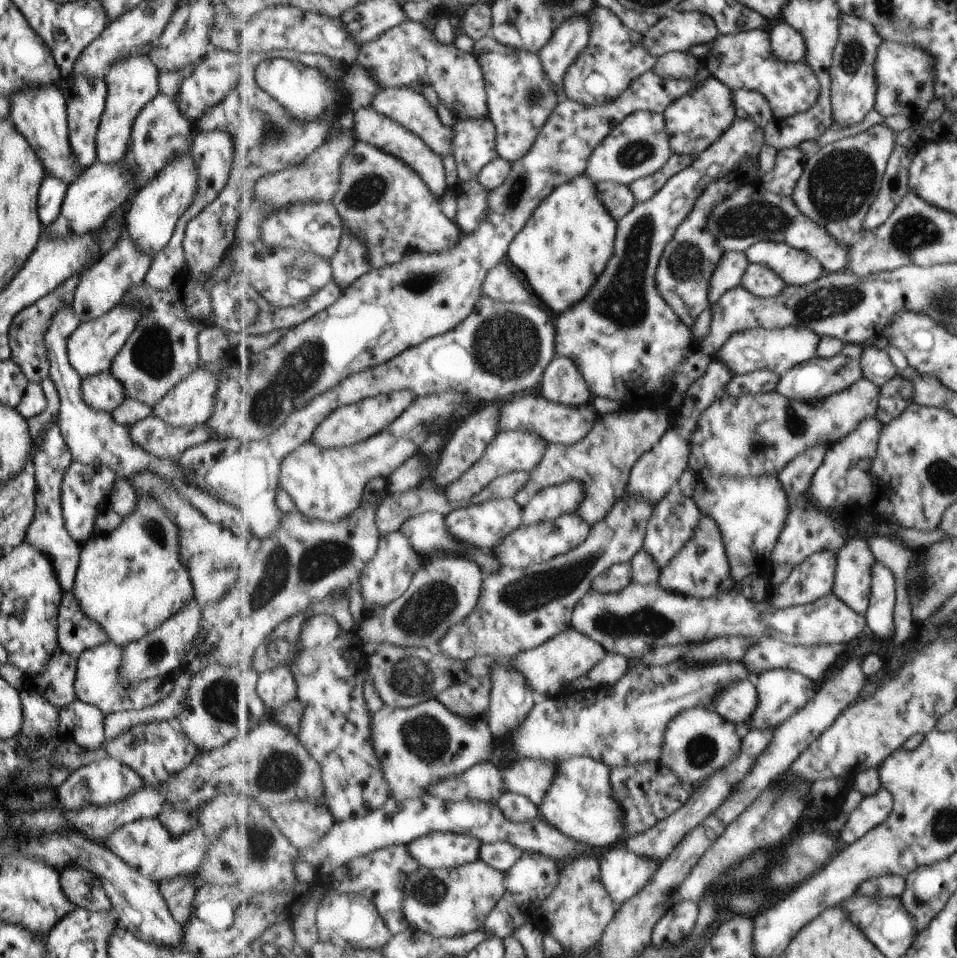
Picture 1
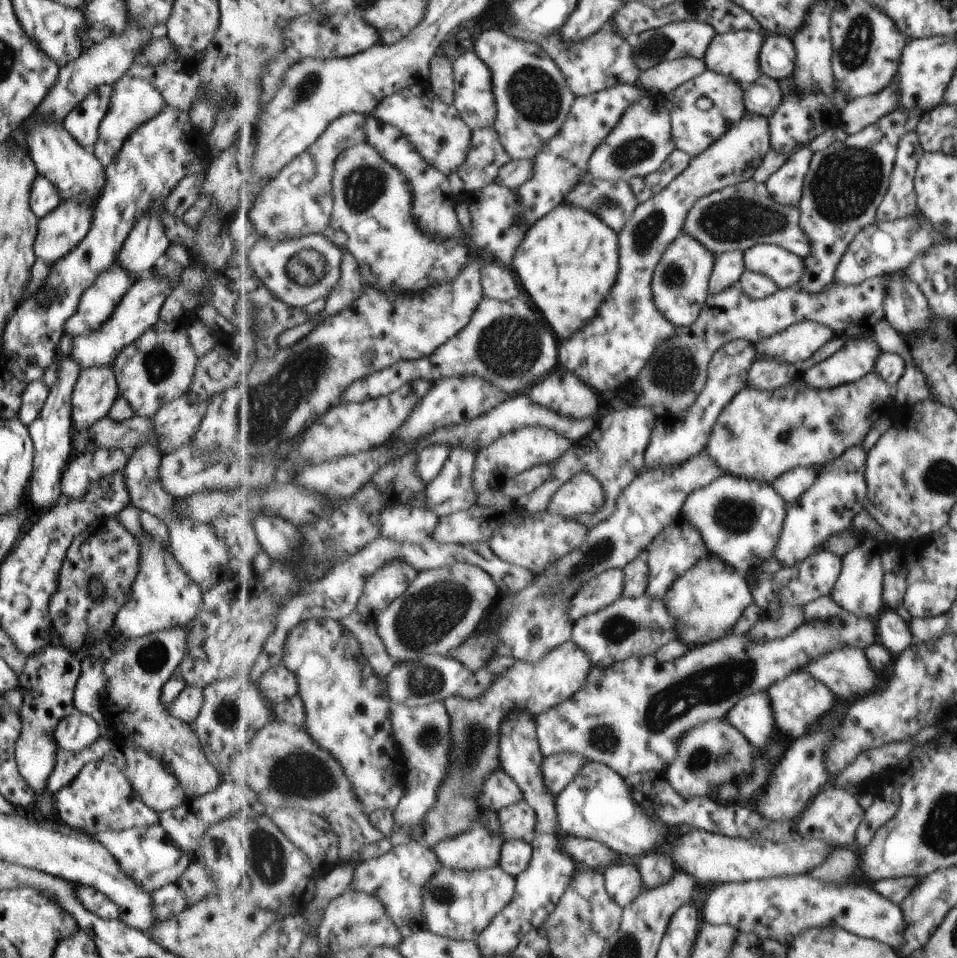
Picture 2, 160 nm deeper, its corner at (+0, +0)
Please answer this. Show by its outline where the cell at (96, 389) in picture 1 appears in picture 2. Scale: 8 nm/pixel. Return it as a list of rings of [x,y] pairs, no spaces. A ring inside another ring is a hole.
[[[110,366],[80,369],[69,402],[72,430],[83,432],[107,416],[117,396],[117,384]]]

